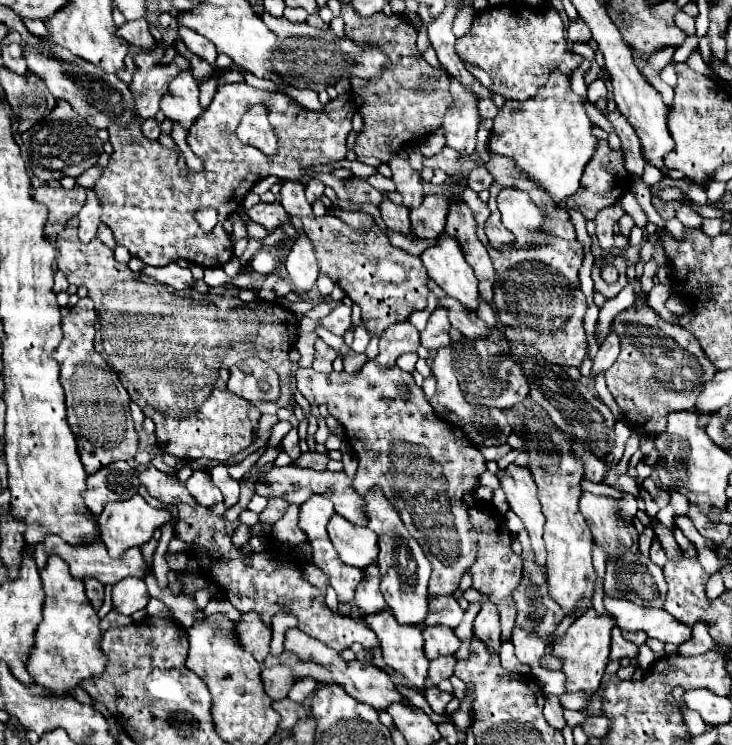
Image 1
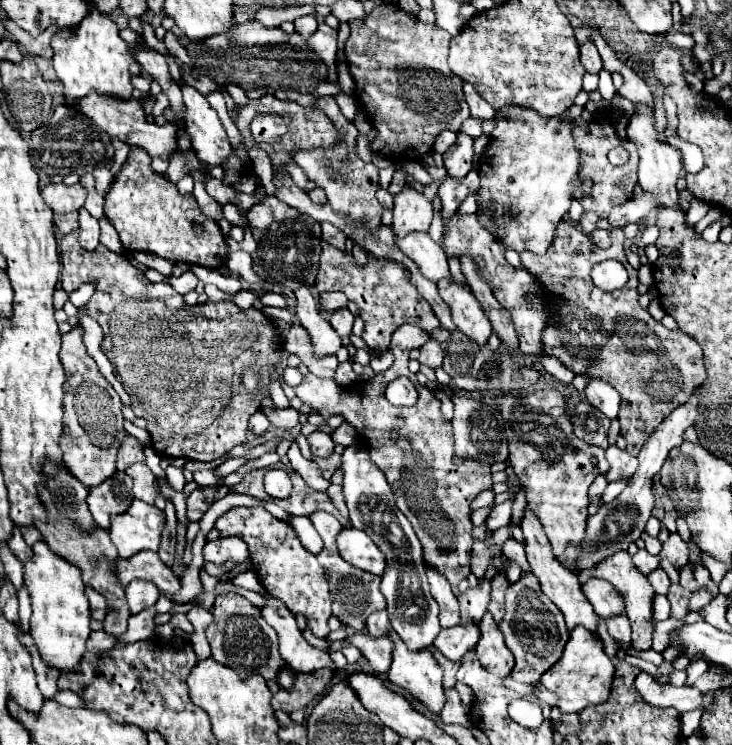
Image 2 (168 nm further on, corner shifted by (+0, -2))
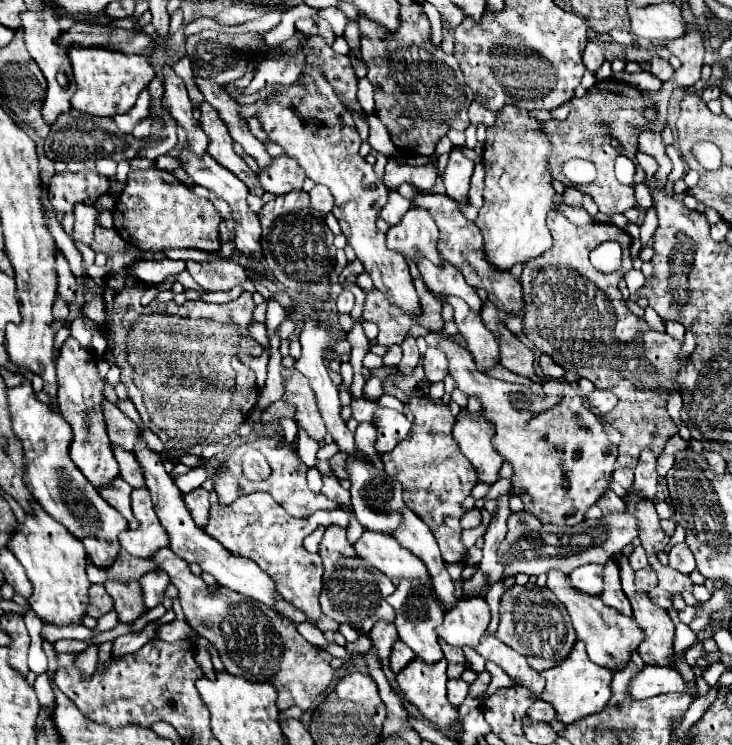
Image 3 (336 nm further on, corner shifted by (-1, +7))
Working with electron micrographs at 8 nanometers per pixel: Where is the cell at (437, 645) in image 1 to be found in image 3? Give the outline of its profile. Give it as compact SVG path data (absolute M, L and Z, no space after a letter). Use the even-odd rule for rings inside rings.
M460 599L458 605L446 613L444 623L436 629L448 645L476 647L490 623L490 607L484 599Z

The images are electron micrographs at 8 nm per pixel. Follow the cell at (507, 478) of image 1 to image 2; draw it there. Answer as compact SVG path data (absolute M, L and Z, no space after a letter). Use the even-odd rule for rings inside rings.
M525 508L525 518L521 522L521 530L525 534L525 550L527 550L527 560L531 564L531 570L539 578L543 594L547 598L551 598L551 602L563 612L565 622L567 622L567 628L573 630L575 626L583 626L589 632L593 632L593 636L599 638L599 632L597 632L599 618L597 618L593 606L589 606L589 600L585 598L581 586L579 586L577 574L573 574L571 570L563 568L561 564L557 564L557 560L553 558L553 552L551 552L551 544L549 544L545 532L543 532L543 526L541 526L541 522L537 522L537 518L533 516L533 512L529 508Z

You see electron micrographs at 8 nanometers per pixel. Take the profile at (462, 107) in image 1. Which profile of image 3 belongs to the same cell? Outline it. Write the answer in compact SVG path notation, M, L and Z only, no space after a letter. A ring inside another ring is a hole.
M454 147L448 159L448 167L444 171L444 187L446 195L458 199L460 203L466 203L466 189L470 185L474 163L464 157L460 147Z

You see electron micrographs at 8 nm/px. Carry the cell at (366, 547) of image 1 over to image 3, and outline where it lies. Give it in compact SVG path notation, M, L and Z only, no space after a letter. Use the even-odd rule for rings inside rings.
M364 531L362 537L354 543L354 549L358 557L388 575L394 583L402 577L408 577L426 581L426 585L430 585L430 577L422 561L418 561L418 557L404 549L392 535Z

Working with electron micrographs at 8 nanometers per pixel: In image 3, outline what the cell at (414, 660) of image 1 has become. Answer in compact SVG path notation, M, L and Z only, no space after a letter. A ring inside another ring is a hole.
M414 657L398 675L396 683L404 691L404 695L422 711L422 715L432 721L440 729L448 729L458 721L458 709L450 705L446 699L446 659L440 659L438 663L426 663L420 657Z

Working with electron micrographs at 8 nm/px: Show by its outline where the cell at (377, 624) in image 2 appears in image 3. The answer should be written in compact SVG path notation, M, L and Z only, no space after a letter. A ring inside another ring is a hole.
M378 621L378 623L372 627L372 631L370 631L370 639L372 639L372 645L378 649L378 655L380 655L380 659L382 659L384 675L388 677L390 685L398 691L398 685L396 685L396 681L394 681L394 673L392 673L390 667L388 667L388 653L390 653L390 649L392 649L394 641L398 639L398 633L396 633L396 629L394 629L394 623Z

